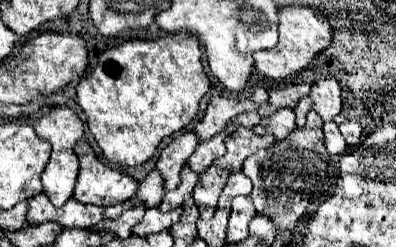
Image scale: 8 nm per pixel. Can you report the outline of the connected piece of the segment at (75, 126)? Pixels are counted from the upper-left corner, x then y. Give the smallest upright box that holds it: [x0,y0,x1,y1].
[35,105,85,207]

